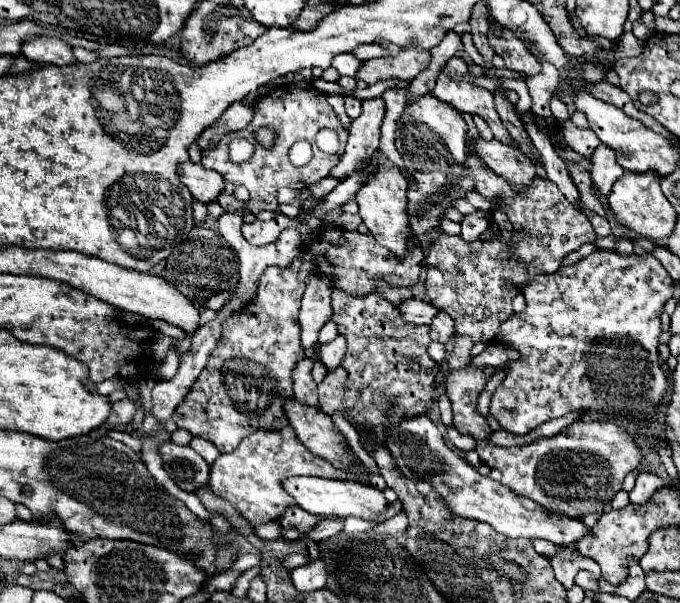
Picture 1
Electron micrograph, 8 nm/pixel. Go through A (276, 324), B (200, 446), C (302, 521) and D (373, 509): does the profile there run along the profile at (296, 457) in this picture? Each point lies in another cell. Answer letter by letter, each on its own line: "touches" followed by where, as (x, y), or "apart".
A: touches (251, 433)
B: touches (214, 461)
C: touches (284, 510)
D: touches (313, 476)

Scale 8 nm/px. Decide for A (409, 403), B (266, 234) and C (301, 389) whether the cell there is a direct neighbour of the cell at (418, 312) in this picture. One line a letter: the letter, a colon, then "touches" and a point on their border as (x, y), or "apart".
A: touches (409, 322)
B: apart
C: apart

